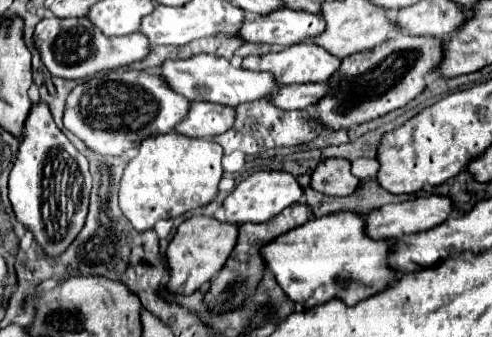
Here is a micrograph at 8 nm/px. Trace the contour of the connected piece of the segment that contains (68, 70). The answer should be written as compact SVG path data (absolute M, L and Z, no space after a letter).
M47 16L37 24L35 46L47 70L53 76L67 80L79 80L93 76L97 72L129 66L133 62L143 60L151 50L149 40L145 40L141 32L133 32L121 38L109 38L97 26L93 26L89 18L57 18L57 16Z

